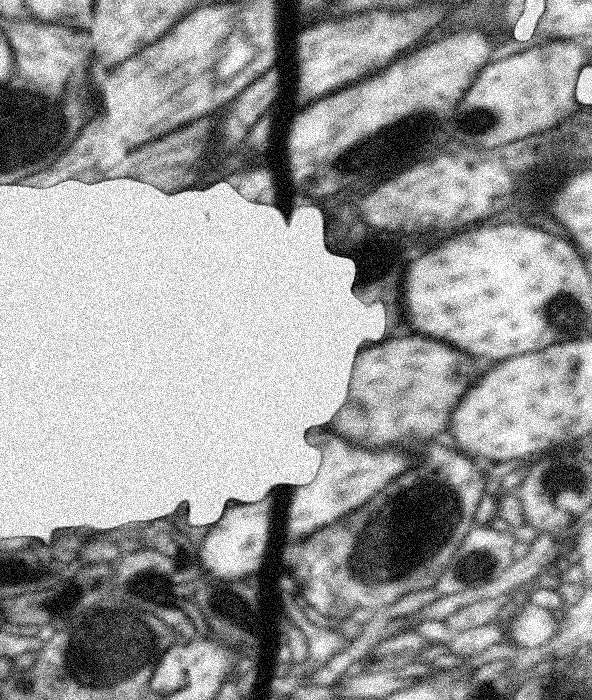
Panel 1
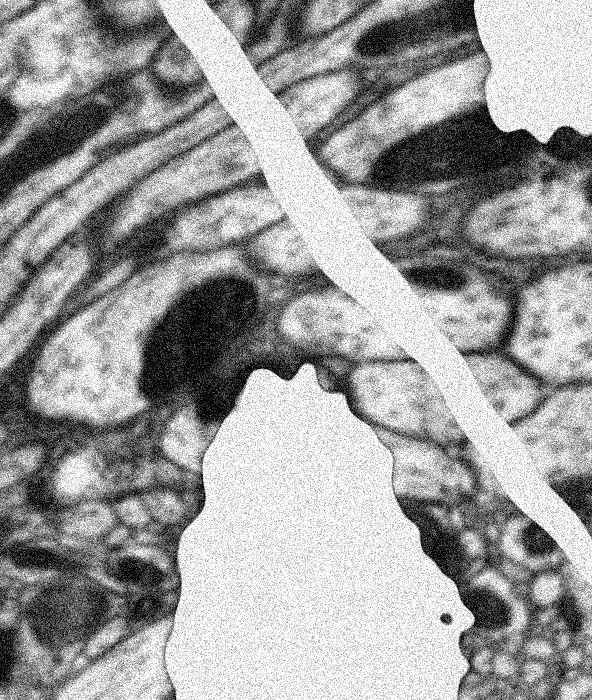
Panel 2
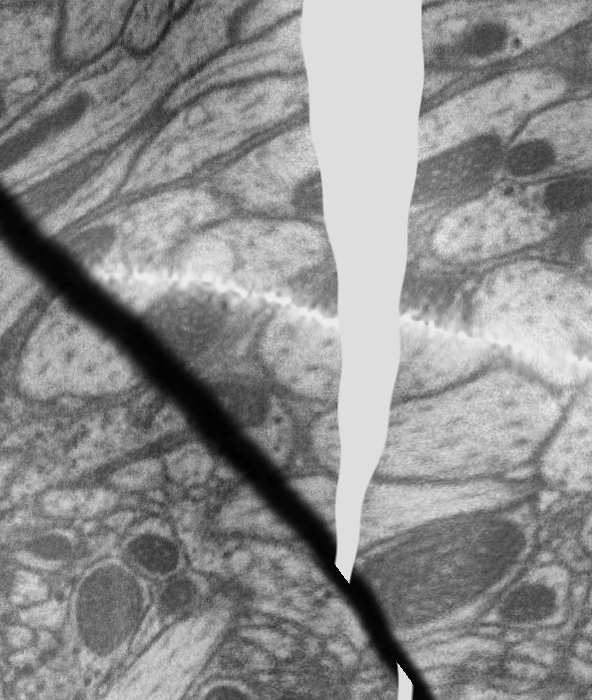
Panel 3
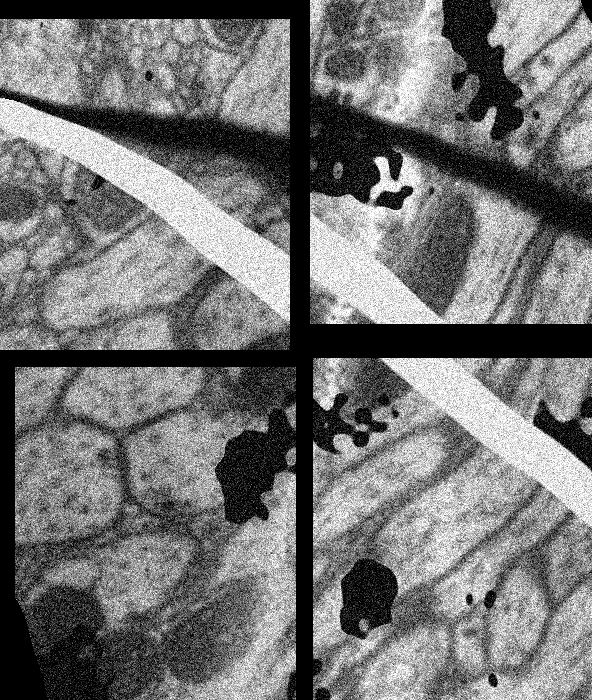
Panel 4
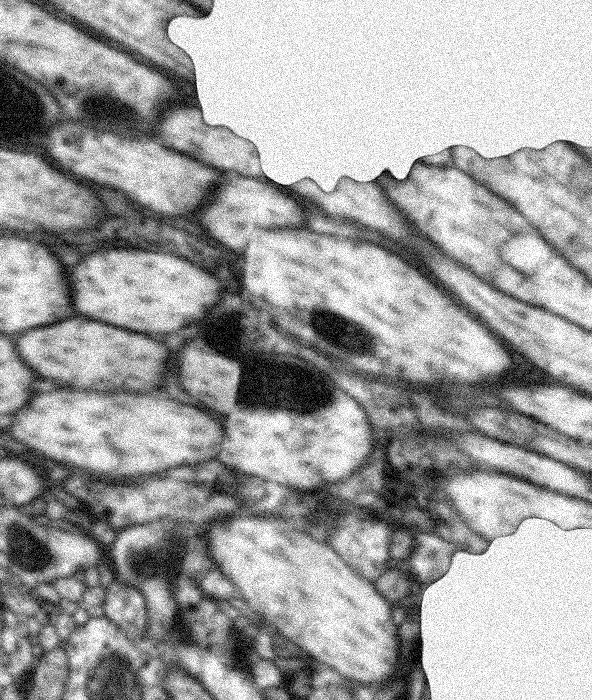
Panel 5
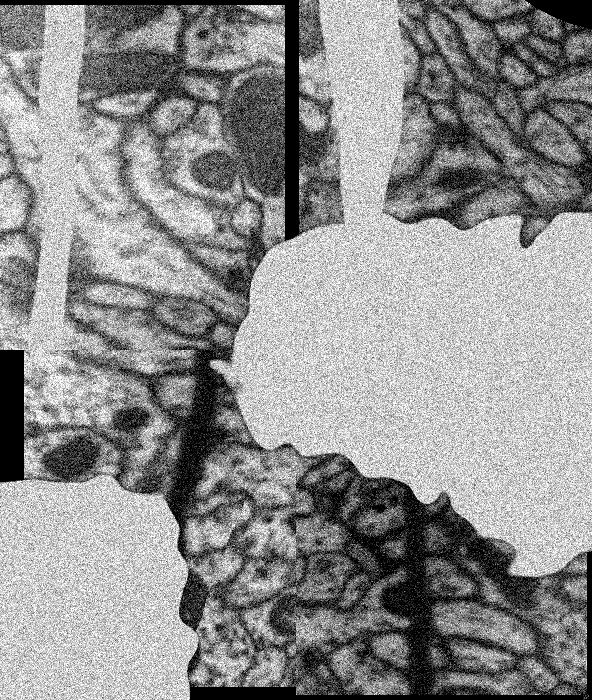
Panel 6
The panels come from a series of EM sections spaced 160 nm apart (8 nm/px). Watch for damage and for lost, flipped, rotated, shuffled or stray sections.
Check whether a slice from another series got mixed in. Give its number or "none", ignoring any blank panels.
6

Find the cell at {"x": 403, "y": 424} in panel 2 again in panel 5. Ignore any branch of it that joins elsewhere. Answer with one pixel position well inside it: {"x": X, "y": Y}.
{"x": 82, "y": 355}

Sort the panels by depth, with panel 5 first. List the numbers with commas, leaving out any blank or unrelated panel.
5, 4, 2, 3, 1

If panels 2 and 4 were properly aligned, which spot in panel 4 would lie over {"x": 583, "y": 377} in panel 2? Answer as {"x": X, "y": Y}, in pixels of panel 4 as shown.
{"x": 42, "y": 425}

